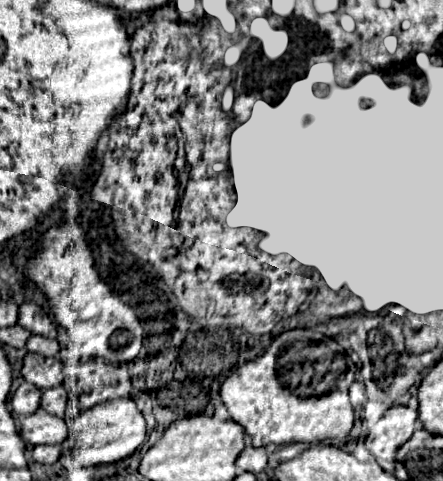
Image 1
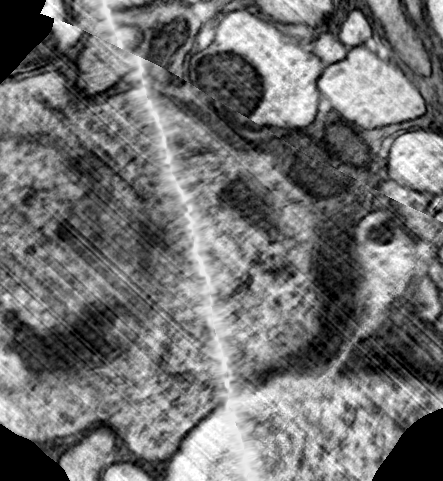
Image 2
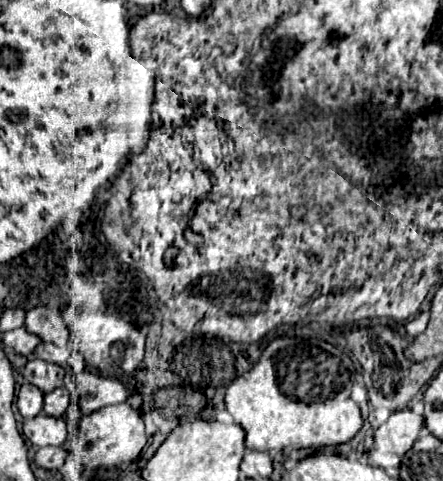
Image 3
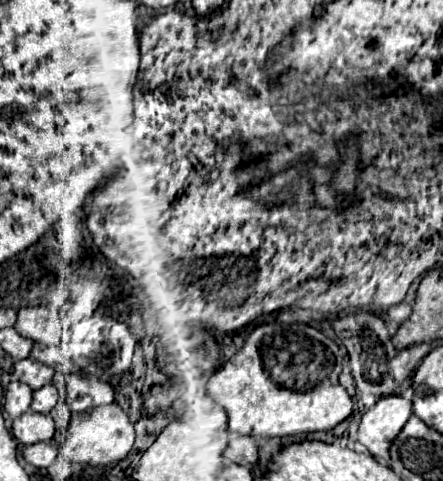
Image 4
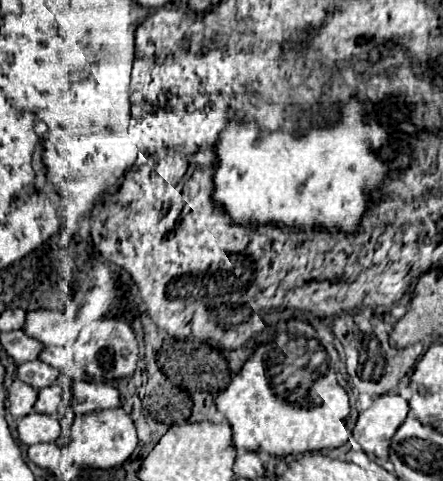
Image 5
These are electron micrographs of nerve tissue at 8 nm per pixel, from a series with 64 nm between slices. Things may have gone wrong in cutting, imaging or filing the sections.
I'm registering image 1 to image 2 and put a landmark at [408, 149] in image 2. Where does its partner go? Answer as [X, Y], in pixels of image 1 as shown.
[129, 430]

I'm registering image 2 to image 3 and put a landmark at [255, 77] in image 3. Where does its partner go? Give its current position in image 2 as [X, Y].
[100, 344]

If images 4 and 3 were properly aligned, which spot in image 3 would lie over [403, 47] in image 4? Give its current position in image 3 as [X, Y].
[392, 46]

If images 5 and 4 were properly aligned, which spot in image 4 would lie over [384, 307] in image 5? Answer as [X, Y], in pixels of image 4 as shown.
[388, 308]

